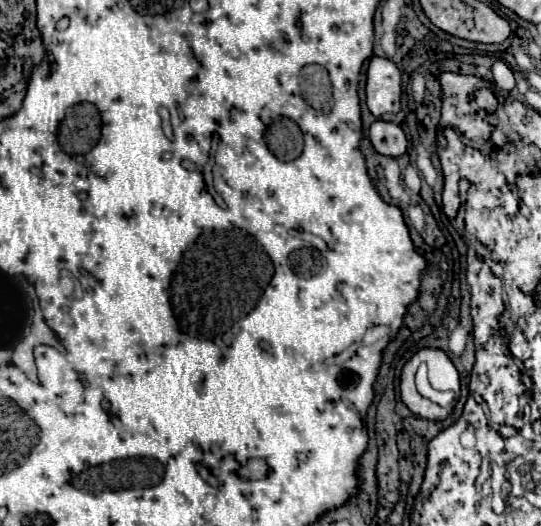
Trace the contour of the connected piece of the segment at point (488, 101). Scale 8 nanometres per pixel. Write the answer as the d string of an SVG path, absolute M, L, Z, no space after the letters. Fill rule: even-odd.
M483 88L476 90L474 93L474 98L478 106L484 109L488 113L494 113L498 107L498 101L489 88Z

